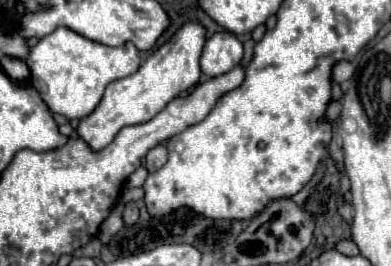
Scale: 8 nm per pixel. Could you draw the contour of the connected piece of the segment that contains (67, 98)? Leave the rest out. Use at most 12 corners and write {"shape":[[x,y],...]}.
{"shape":[[68,28],[26,64],[48,108],[80,120],[134,74],[132,42],[110,48]]}

